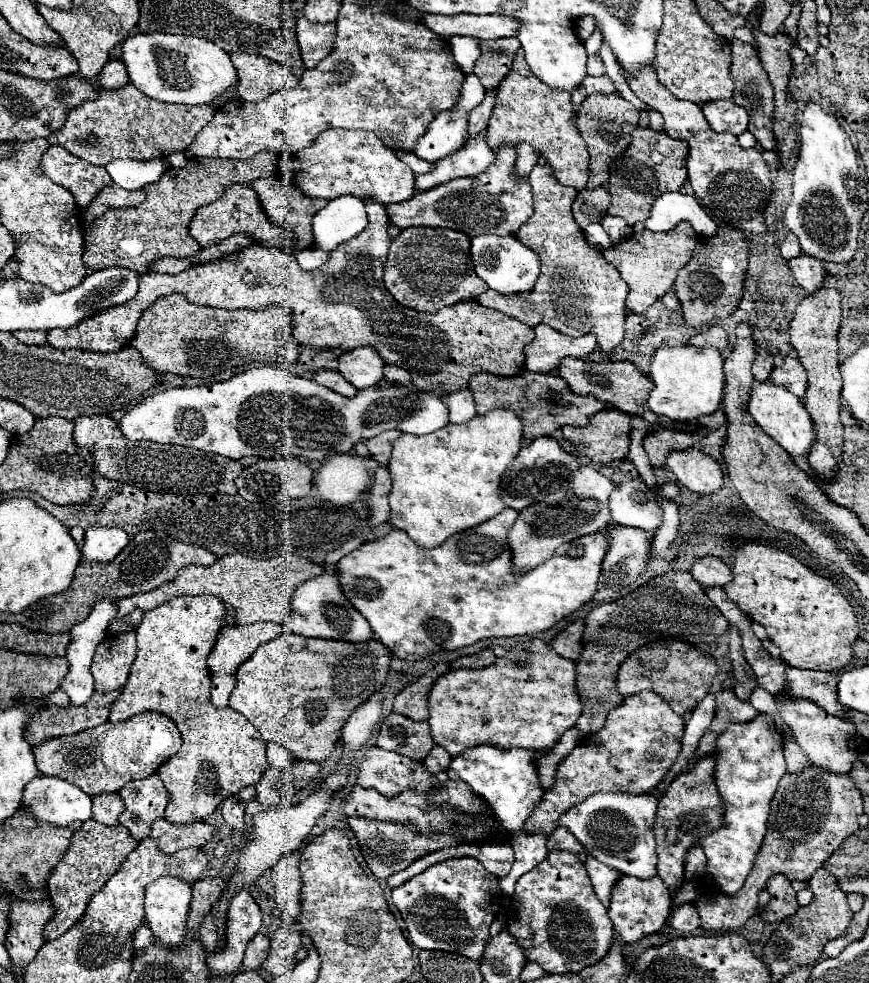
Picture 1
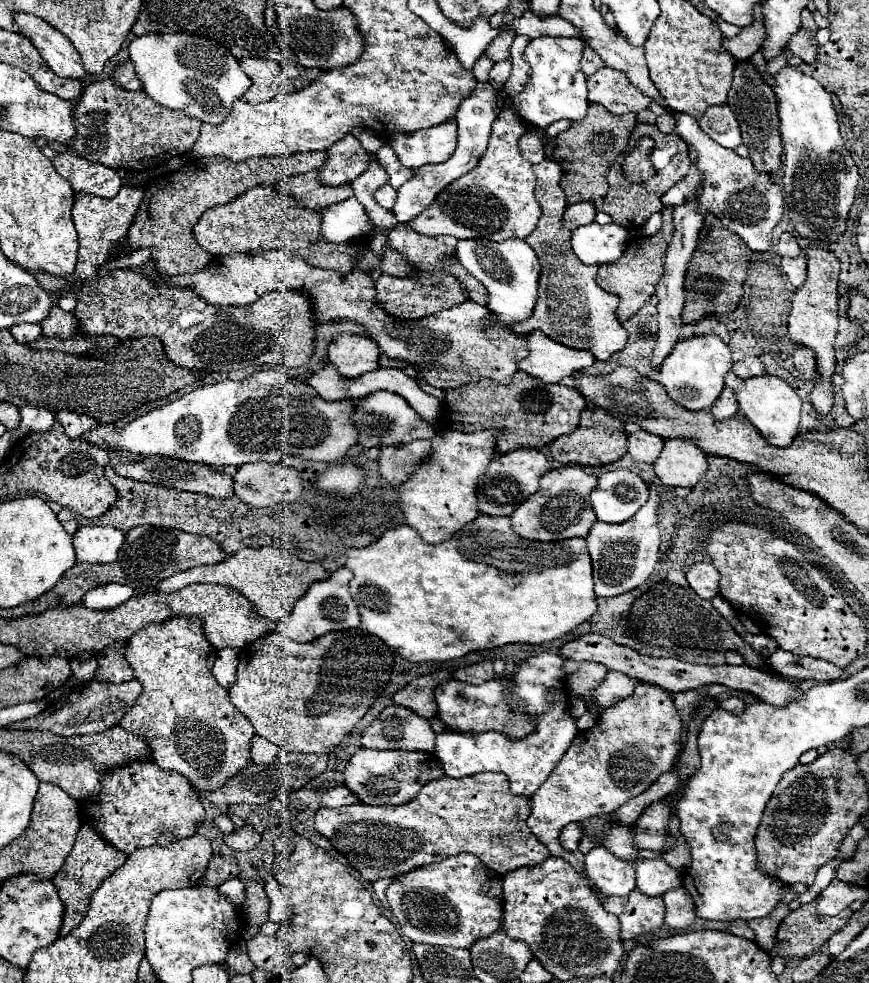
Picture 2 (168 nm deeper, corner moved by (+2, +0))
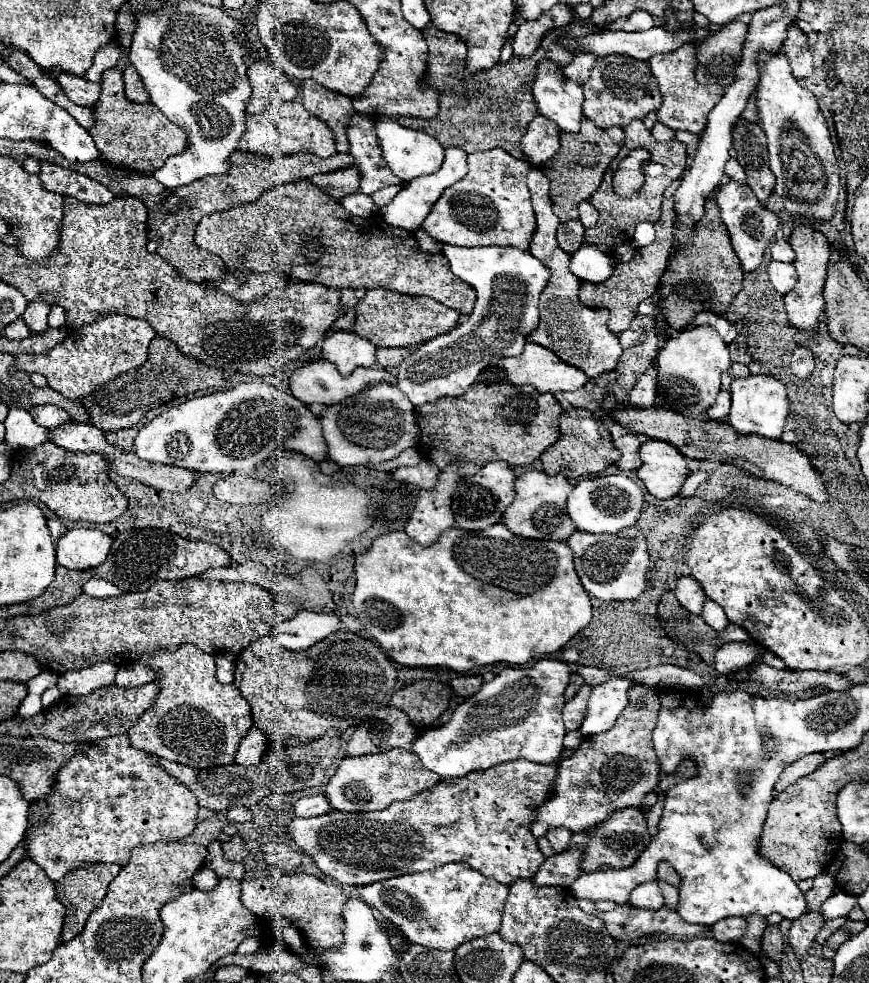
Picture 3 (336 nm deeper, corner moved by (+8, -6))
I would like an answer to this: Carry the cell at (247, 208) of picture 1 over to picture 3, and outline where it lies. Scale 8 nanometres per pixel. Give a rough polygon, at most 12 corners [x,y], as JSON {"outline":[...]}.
{"outline":[[308,179],[206,215],[226,267],[338,289],[476,291],[412,233],[350,215]]}

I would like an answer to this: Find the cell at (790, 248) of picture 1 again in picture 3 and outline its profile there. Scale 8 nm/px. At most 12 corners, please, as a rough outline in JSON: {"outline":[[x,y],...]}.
{"outline":[[776,239],[770,245],[774,261],[792,263],[794,251],[786,239]]}

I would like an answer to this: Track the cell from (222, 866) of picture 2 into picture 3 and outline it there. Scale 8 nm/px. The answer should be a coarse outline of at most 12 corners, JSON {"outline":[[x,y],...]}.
{"outline":[[236,837],[222,843],[224,859],[244,861],[248,853],[244,839]]}

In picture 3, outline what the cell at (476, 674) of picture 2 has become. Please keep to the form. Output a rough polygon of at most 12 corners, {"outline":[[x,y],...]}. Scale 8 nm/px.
{"outline":[[464,675],[450,681],[458,697],[472,697],[482,687],[482,677]]}

